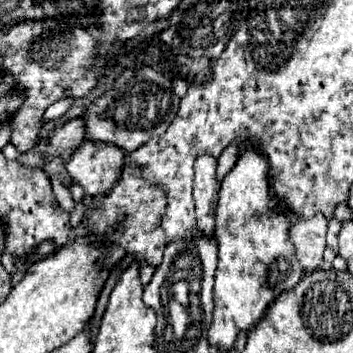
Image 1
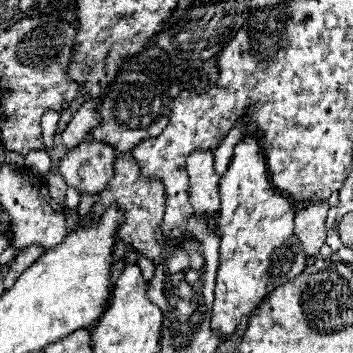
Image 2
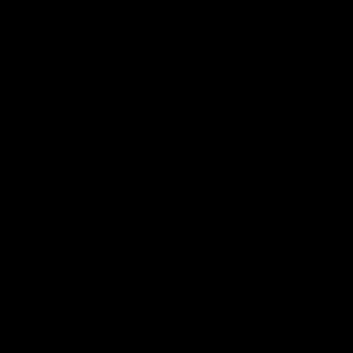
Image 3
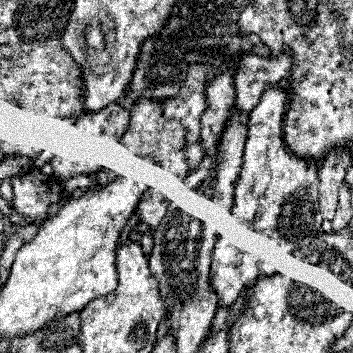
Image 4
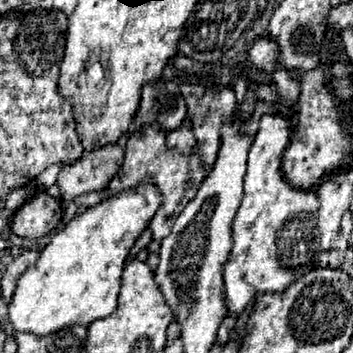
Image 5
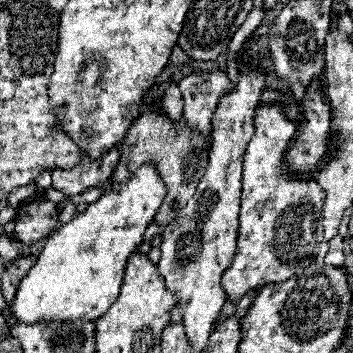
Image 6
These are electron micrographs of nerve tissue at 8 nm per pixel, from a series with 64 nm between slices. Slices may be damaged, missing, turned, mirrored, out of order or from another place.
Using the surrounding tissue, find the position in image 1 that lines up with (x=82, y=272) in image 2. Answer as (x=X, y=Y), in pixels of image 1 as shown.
(x=86, y=273)

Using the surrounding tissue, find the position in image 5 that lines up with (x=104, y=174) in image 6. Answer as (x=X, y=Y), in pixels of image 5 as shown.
(x=108, y=178)

